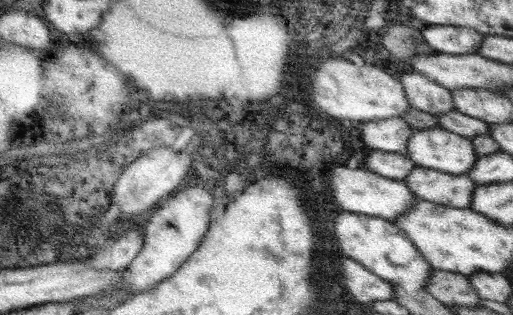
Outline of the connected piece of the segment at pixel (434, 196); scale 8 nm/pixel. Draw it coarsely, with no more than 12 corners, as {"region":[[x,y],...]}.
{"region":[[412,167],[400,183],[418,199],[468,209],[466,175]]}

